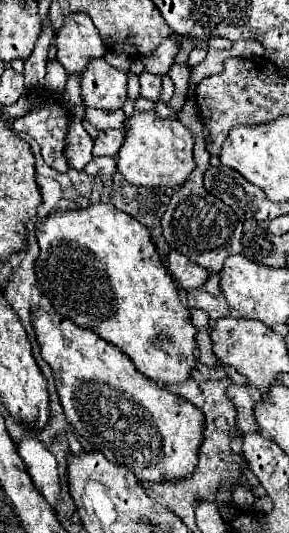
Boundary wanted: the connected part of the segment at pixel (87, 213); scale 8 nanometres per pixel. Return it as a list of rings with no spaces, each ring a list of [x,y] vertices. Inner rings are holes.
[[[93,204],[89,208],[77,208],[77,210],[69,210],[69,212],[61,212],[61,214],[53,214],[49,216],[47,220],[43,220],[41,224],[37,224],[37,240],[39,240],[39,248],[41,248],[41,254],[37,258],[37,264],[35,264],[35,272],[37,272],[37,280],[39,280],[39,288],[41,292],[51,300],[53,308],[69,318],[73,324],[81,326],[81,328],[89,328],[91,332],[95,332],[97,336],[101,336],[103,340],[111,342],[113,346],[117,346],[121,352],[125,352],[131,362],[135,364],[135,368],[147,376],[149,380],[153,380],[155,384],[159,386],[167,386],[167,384],[183,384],[191,378],[191,372],[193,368],[197,366],[197,356],[195,356],[195,350],[197,350],[197,328],[191,324],[191,314],[189,314],[189,308],[179,300],[179,290],[177,286],[173,284],[173,278],[169,276],[167,268],[163,266],[155,246],[151,244],[151,234],[149,230],[139,224],[135,218],[131,218],[129,214],[125,212],[119,212],[115,206],[111,204]]]

